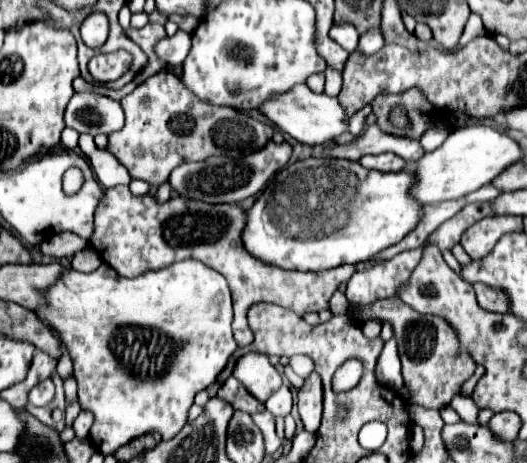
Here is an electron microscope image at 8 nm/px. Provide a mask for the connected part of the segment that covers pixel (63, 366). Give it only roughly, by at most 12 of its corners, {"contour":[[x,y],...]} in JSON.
{"contour":[[62,344],[62,360],[56,372],[64,380],[72,376],[72,360]]}

